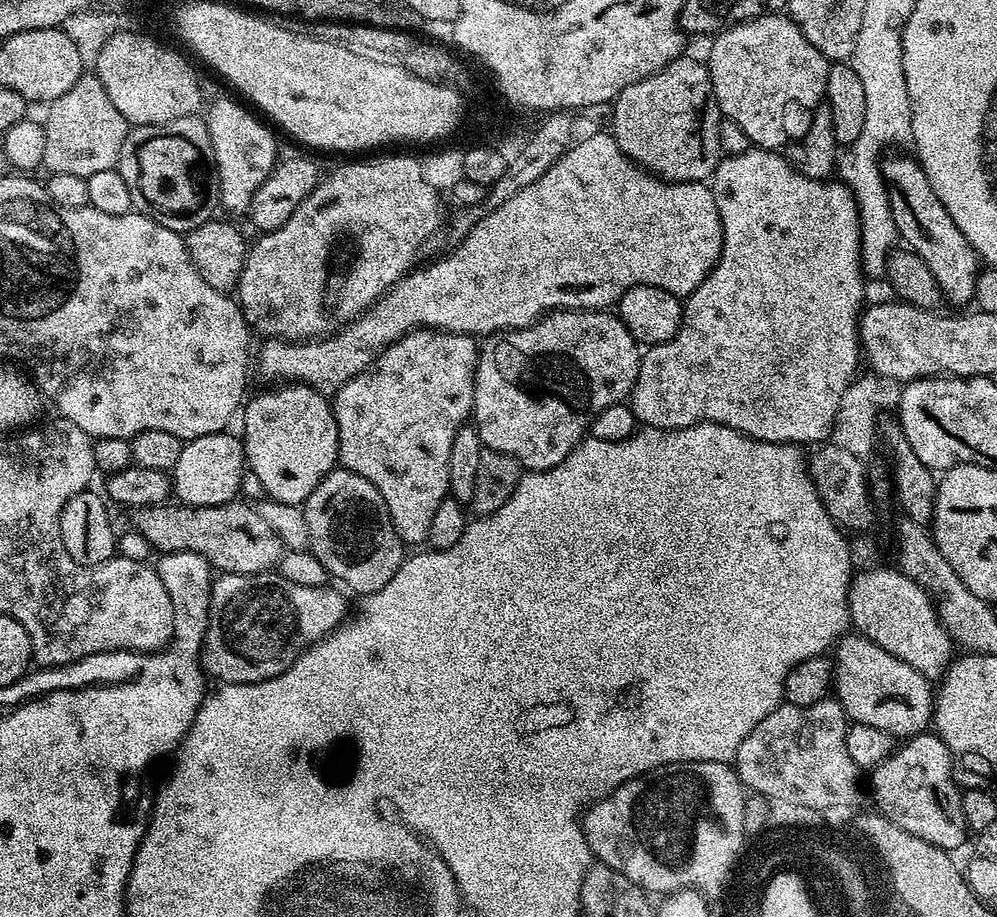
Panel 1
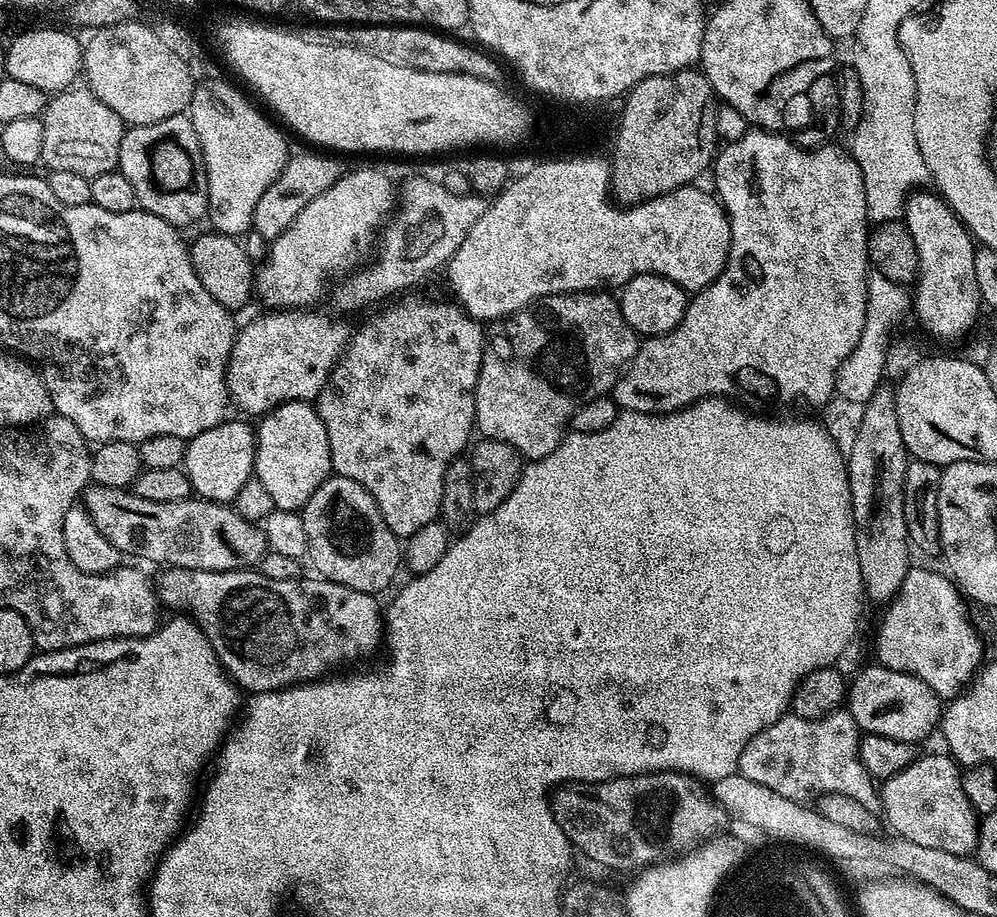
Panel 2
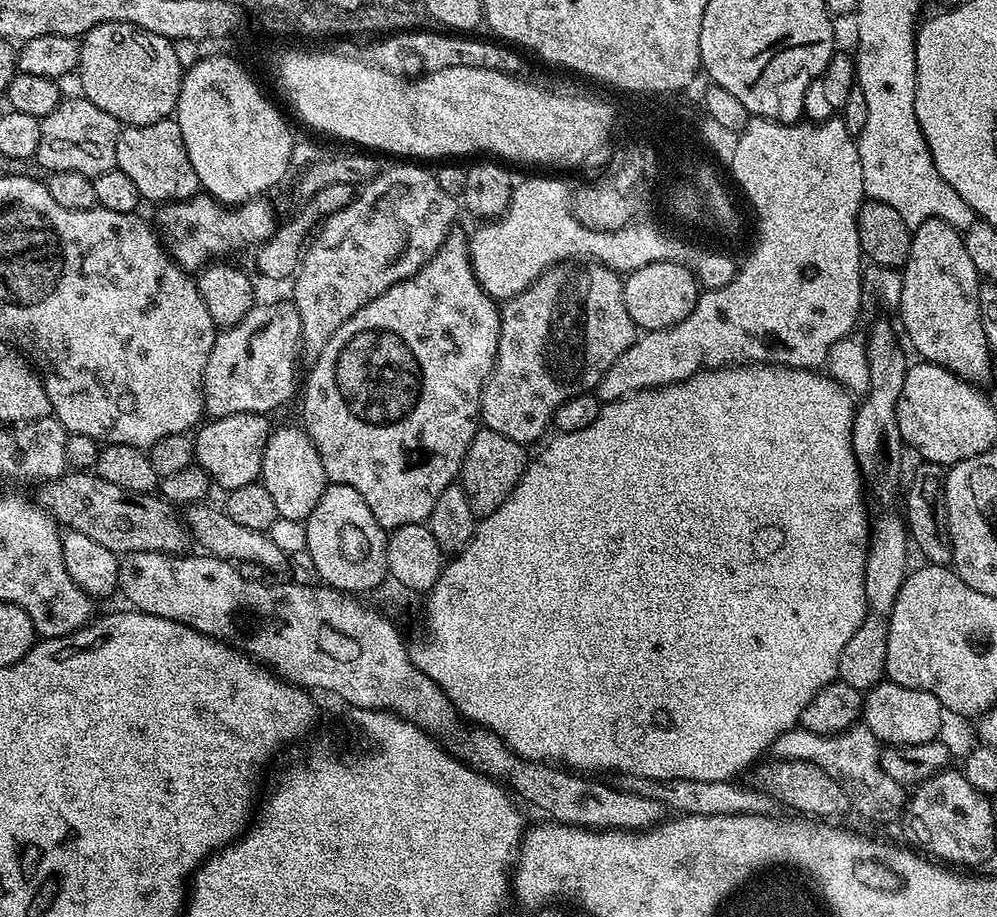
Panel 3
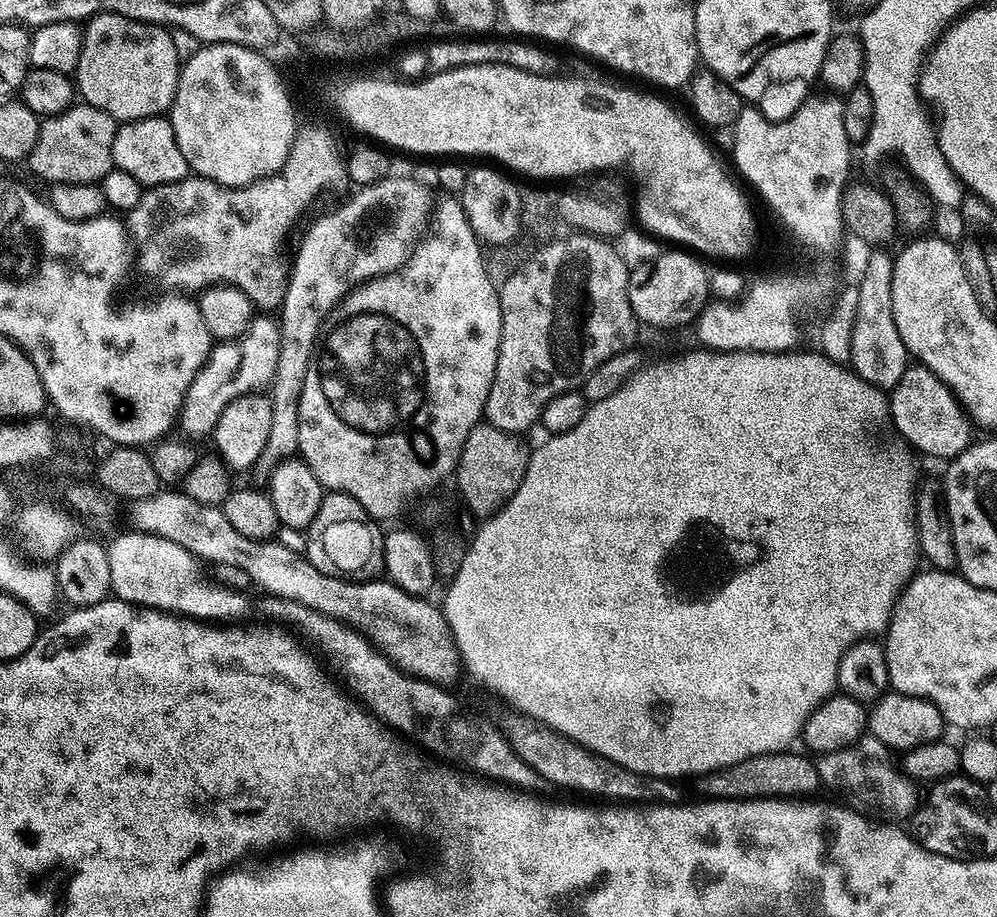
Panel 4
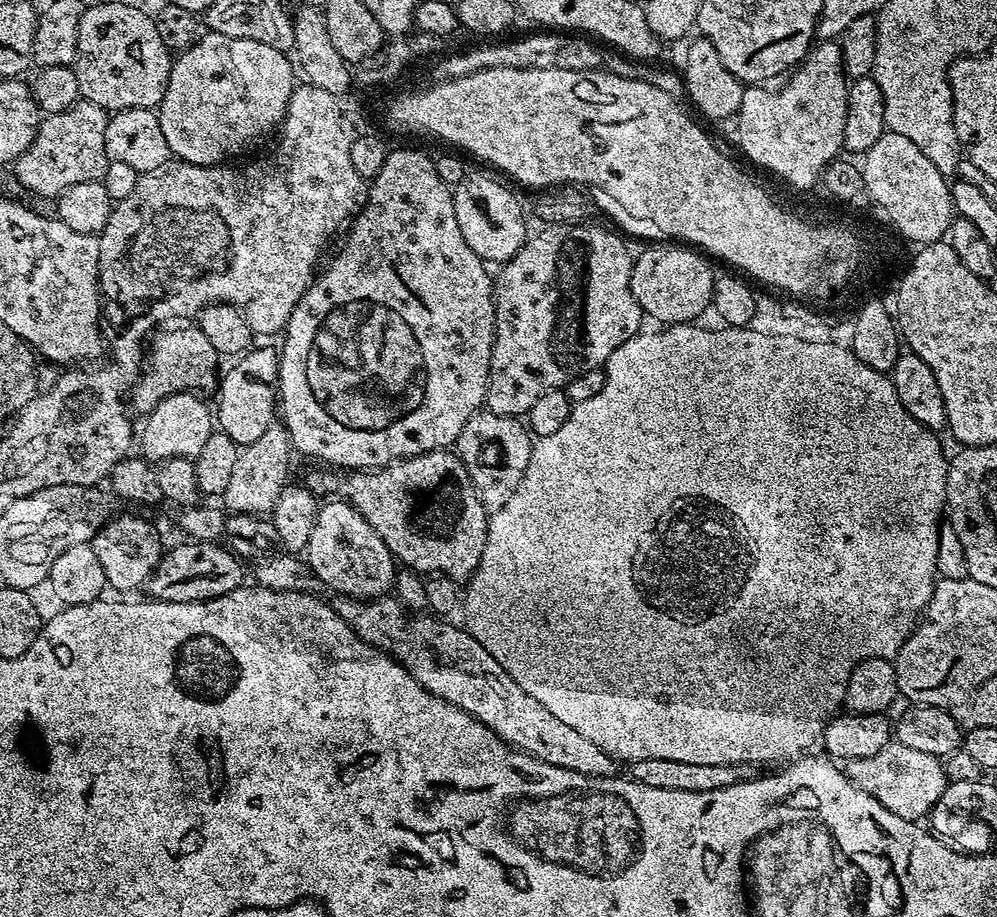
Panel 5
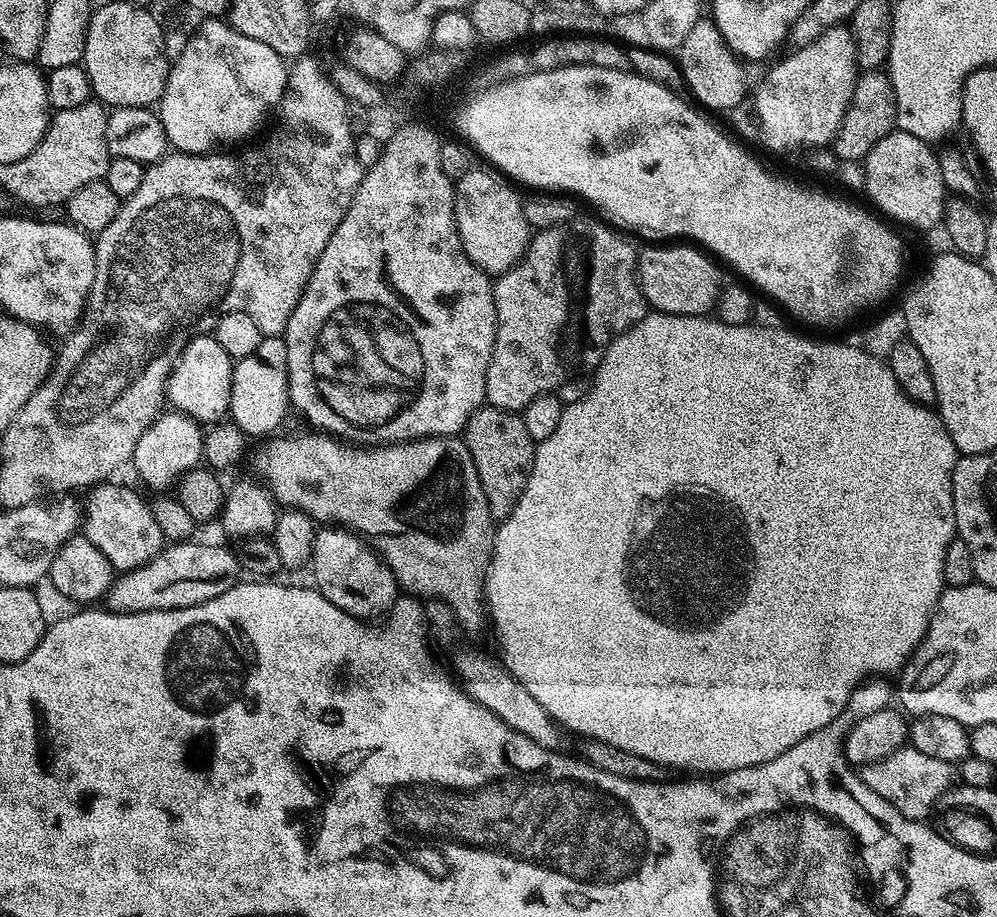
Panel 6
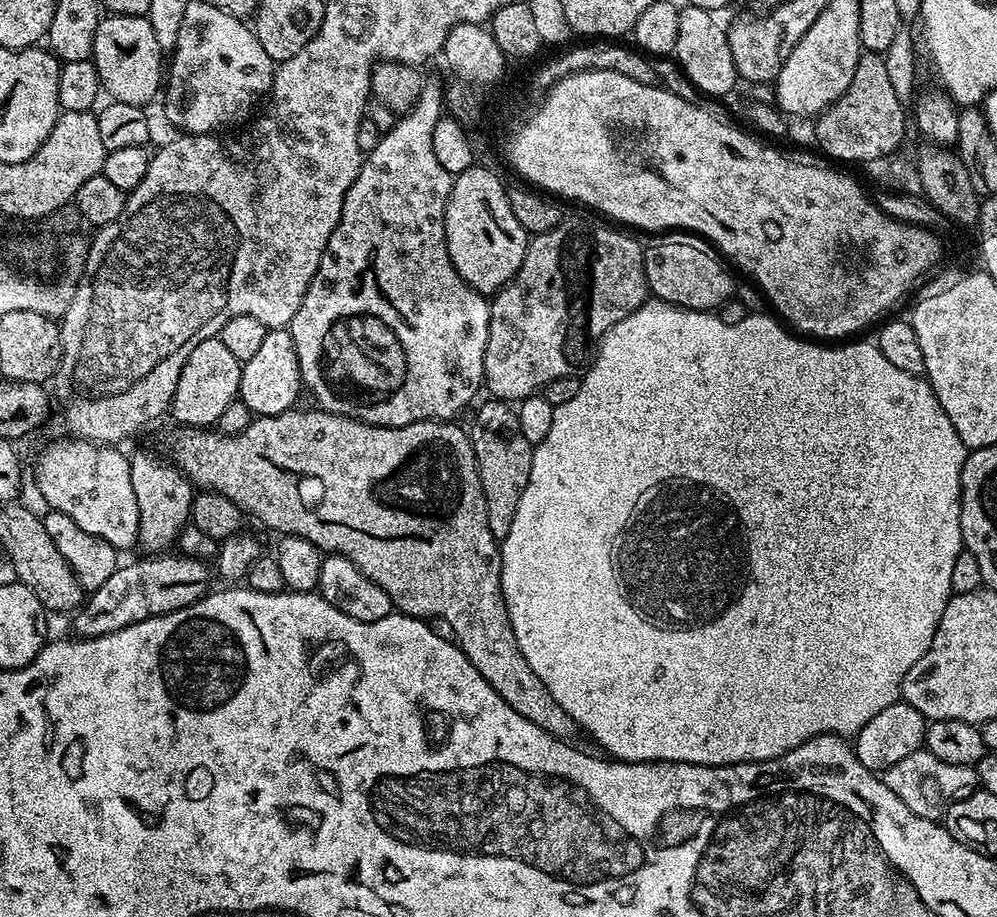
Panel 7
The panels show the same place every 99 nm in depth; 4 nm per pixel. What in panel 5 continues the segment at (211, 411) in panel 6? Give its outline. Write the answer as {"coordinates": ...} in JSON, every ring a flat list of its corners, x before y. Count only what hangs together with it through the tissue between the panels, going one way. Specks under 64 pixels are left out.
{"coordinates":[[169,327,151,341,150,359,134,389,134,396,140,400,148,400,149,405,154,405,159,402,161,396,166,396,170,392,187,392,201,390,200,388,215,389,218,384,216,363,218,363,218,357,214,346,210,346,210,338,202,334,200,327]]}

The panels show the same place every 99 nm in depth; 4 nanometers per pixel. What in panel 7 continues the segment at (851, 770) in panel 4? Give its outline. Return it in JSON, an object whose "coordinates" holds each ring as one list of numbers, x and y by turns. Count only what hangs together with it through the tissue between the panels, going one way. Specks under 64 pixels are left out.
{"coordinates":[[926,750,907,754,906,758,884,770,882,779,886,787,894,790,894,794,914,810,914,814,935,821,943,817,951,804,970,798,970,794,980,788,980,779,973,765,954,766,950,762,942,762,942,758,934,758,934,754]]}

